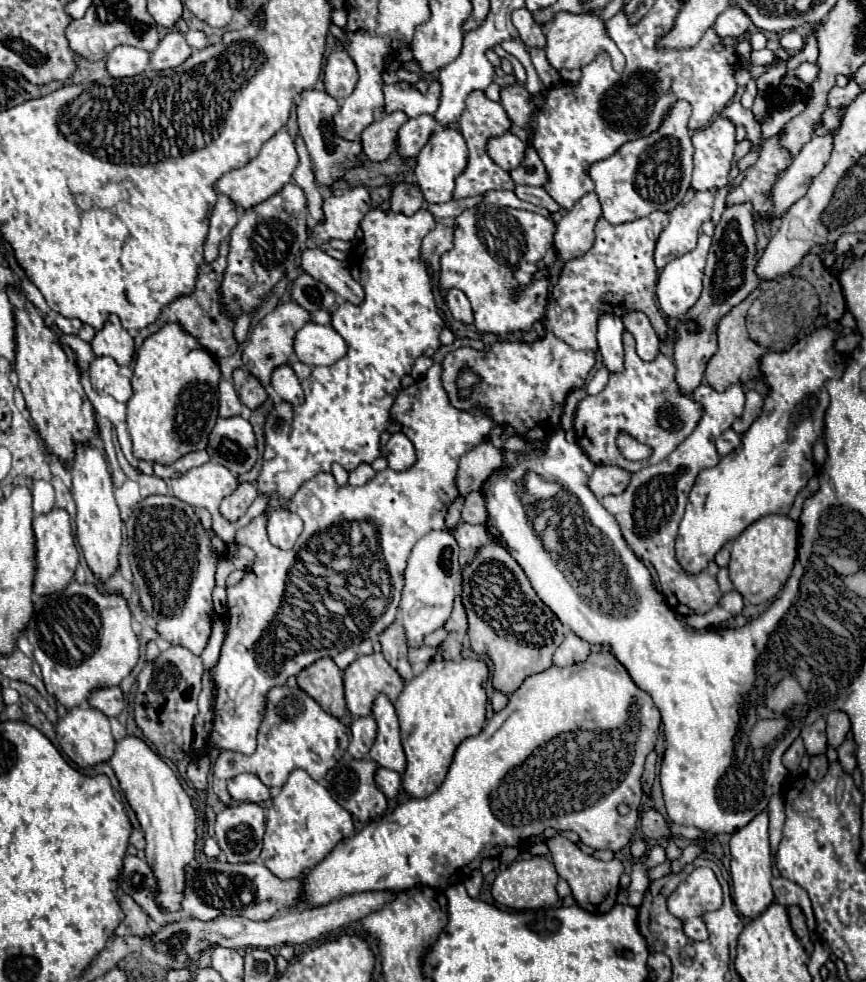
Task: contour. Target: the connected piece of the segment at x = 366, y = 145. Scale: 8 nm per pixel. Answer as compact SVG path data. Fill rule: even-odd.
M396 111L368 125L360 135L364 155L370 161L388 159L388 155L396 149L396 133L406 123L406 119L408 117L402 111Z

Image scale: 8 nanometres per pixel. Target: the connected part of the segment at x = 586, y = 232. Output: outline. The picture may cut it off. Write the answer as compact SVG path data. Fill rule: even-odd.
M596 193L584 195L570 211L562 215L554 235L556 263L564 265L568 259L576 259L576 255L584 255L584 251L592 249L594 227L600 215L602 209Z

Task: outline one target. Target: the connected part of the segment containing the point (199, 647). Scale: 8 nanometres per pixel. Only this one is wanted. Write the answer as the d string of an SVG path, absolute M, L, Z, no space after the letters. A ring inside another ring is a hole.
M150 495L142 499L138 507L132 509L128 521L124 521L124 529L128 561L134 573L134 585L138 589L142 609L148 615L148 623L170 645L182 645L194 655L202 655L212 631L212 591L216 587L216 569L222 559L212 549L214 531L206 531L198 515L194 513L194 507L176 499L174 495Z

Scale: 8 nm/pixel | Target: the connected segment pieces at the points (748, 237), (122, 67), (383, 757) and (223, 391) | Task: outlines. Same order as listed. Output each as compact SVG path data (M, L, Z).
M736 203L732 207L726 207L712 237L712 247L704 271L702 295L696 301L696 305L680 319L676 327L678 341L674 345L674 361L676 361L676 381L682 393L692 393L702 383L706 363L716 353L718 321L734 305L744 301L760 283L760 279L754 273L756 267L754 245L756 245L756 231L754 231L752 207L748 207L748 203Z
M120 45L108 55L106 69L112 77L134 77L134 75L144 73L148 63L150 63L148 51L140 51L138 47Z
M378 695L372 707L372 717L378 723L378 735L370 749L370 759L380 767L404 773L406 759L400 743L400 727L392 701L386 695Z
M220 379L220 417L240 415L242 409L244 409L244 405L240 403L232 381Z

